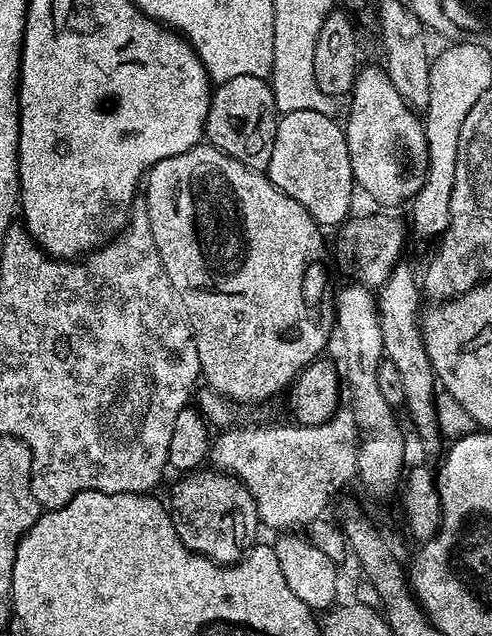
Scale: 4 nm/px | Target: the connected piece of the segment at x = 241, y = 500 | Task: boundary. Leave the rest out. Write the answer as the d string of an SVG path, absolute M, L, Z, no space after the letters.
M197 469L177 479L170 511L182 545L216 563L231 565L243 559L257 542L258 520L254 499L239 479L215 469Z

